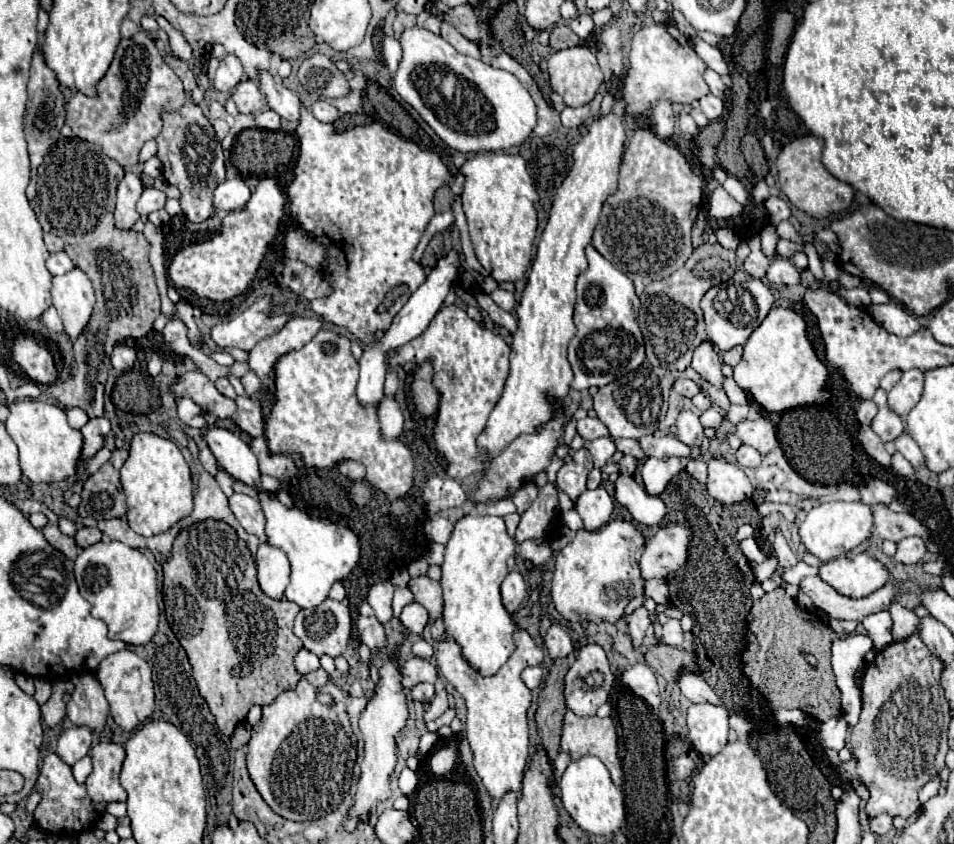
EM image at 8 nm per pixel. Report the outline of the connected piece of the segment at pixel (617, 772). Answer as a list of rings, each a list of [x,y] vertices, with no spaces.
[[[567,710],[561,732],[561,750],[569,752],[571,760],[577,760],[585,754],[597,756],[617,786],[621,786],[621,762],[617,756],[617,732],[611,718],[581,718],[575,712]]]

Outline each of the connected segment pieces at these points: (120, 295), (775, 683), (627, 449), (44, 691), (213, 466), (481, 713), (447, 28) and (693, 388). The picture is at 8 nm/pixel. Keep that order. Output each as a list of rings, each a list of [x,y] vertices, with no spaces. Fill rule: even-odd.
[[[59,138],[57,144],[45,154],[45,162],[39,168],[39,178],[37,178],[37,218],[43,226],[43,230],[55,232],[63,238],[65,242],[65,252],[71,250],[71,260],[75,266],[79,266],[93,282],[95,294],[97,294],[97,304],[93,310],[93,316],[87,324],[87,328],[79,334],[79,338],[73,344],[75,352],[75,370],[71,376],[63,382],[53,382],[47,386],[45,394],[49,398],[55,398],[65,410],[69,408],[81,408],[89,418],[100,418],[104,415],[104,390],[107,382],[107,374],[111,368],[109,356],[113,348],[127,338],[143,338],[149,330],[155,318],[161,314],[159,312],[159,292],[155,286],[153,270],[149,264],[149,242],[141,232],[131,232],[131,230],[121,230],[115,226],[113,220],[113,210],[115,210],[115,188],[119,180],[123,178],[123,168],[107,158],[95,144],[85,142],[81,138]]]
[[[777,588],[773,592],[767,592],[761,600],[753,602],[749,614],[749,648],[743,656],[745,676],[761,690],[761,694],[765,694],[773,708],[799,708],[819,722],[825,722],[833,716],[841,716],[841,692],[835,684],[835,676],[831,670],[831,642],[835,638],[839,636],[827,624],[823,624],[819,618],[801,608],[793,598],[785,594],[785,590]],[[805,654],[813,654],[817,658],[815,668],[805,668]]]
[[[619,438],[619,440],[615,440],[615,442],[617,442],[617,450],[621,450],[623,454],[633,454],[633,456],[635,456],[635,458],[639,458],[639,460],[645,460],[645,458],[647,458],[647,454],[639,448],[637,440]]]
[[[34,678],[35,694],[39,706],[43,706],[49,698],[51,698],[52,686],[51,683],[43,678]]]
[[[207,446],[199,450],[199,462],[203,464],[203,468],[205,468],[211,476],[215,476],[215,472],[217,472],[217,460],[215,460],[215,456],[211,454],[211,450],[209,450]]]
[[[517,630],[515,652],[507,664],[489,678],[483,678],[479,672],[473,672],[465,660],[461,660],[461,650],[451,640],[439,642],[435,656],[441,674],[451,682],[451,686],[463,696],[467,707],[465,736],[473,750],[473,766],[481,778],[493,808],[499,806],[501,798],[507,792],[521,796],[523,772],[529,756],[529,730],[527,730],[527,710],[531,706],[531,692],[521,682],[519,674],[527,666],[539,666],[543,662],[543,650],[535,646],[531,636],[523,630]]]
[[[447,22],[441,24],[441,36],[443,36],[443,38],[445,38],[457,52],[467,54],[467,56],[473,56],[473,58],[481,58],[477,44],[465,40],[465,36],[461,36],[451,24],[447,24]]]
[[[679,378],[679,380],[675,380],[675,384],[673,384],[673,390],[677,390],[679,394],[683,394],[683,396],[687,396],[687,398],[691,398],[691,396],[695,396],[701,388],[693,382],[693,380],[687,380],[687,378]]]

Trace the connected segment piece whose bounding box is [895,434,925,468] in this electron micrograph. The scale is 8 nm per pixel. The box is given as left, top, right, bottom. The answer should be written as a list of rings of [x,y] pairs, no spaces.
[[[903,434],[901,440],[895,440],[895,448],[911,462],[913,468],[925,468],[923,452],[921,452],[921,448],[917,446],[917,442],[909,434]]]

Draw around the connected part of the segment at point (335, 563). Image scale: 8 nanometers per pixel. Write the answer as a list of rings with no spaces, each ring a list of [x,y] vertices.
[[[259,492],[261,508],[267,518],[267,540],[281,548],[291,562],[291,582],[285,590],[285,598],[299,608],[317,608],[329,594],[329,588],[343,580],[359,560],[359,538],[345,526],[321,522],[299,508],[285,508],[277,496]]]

